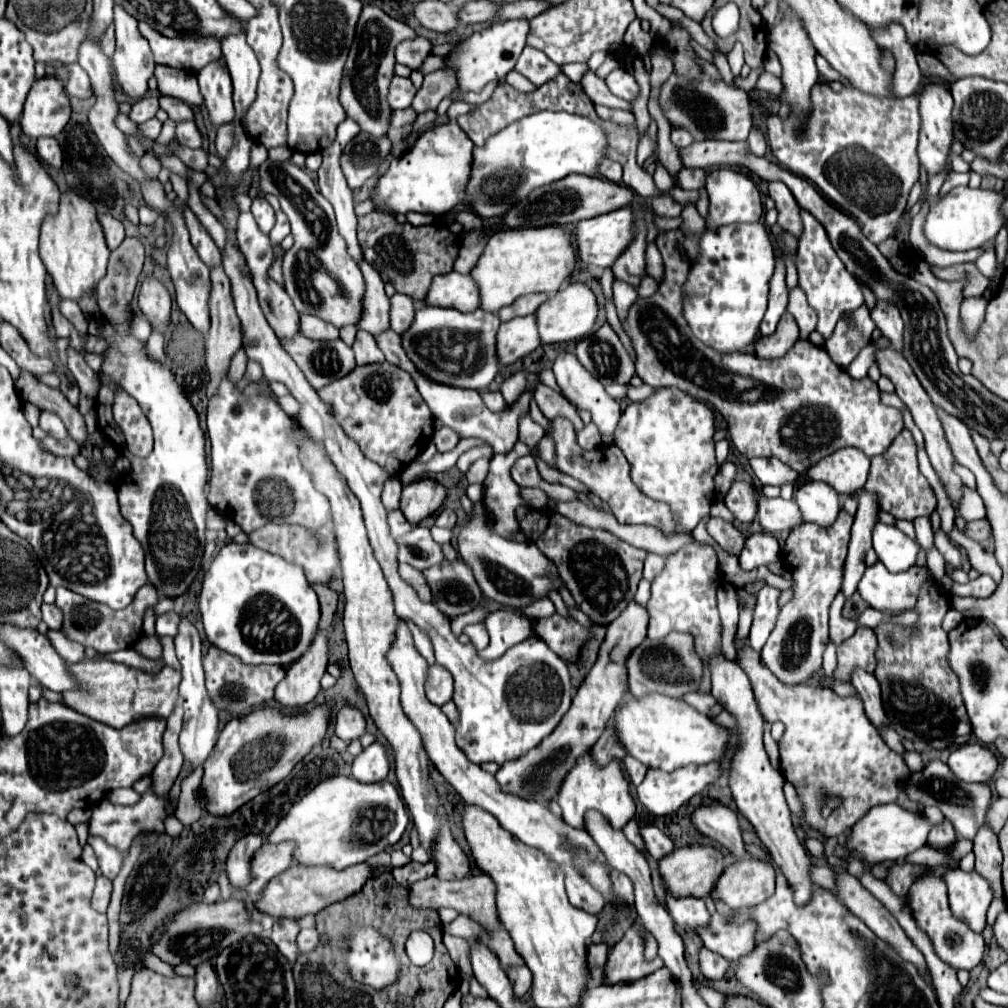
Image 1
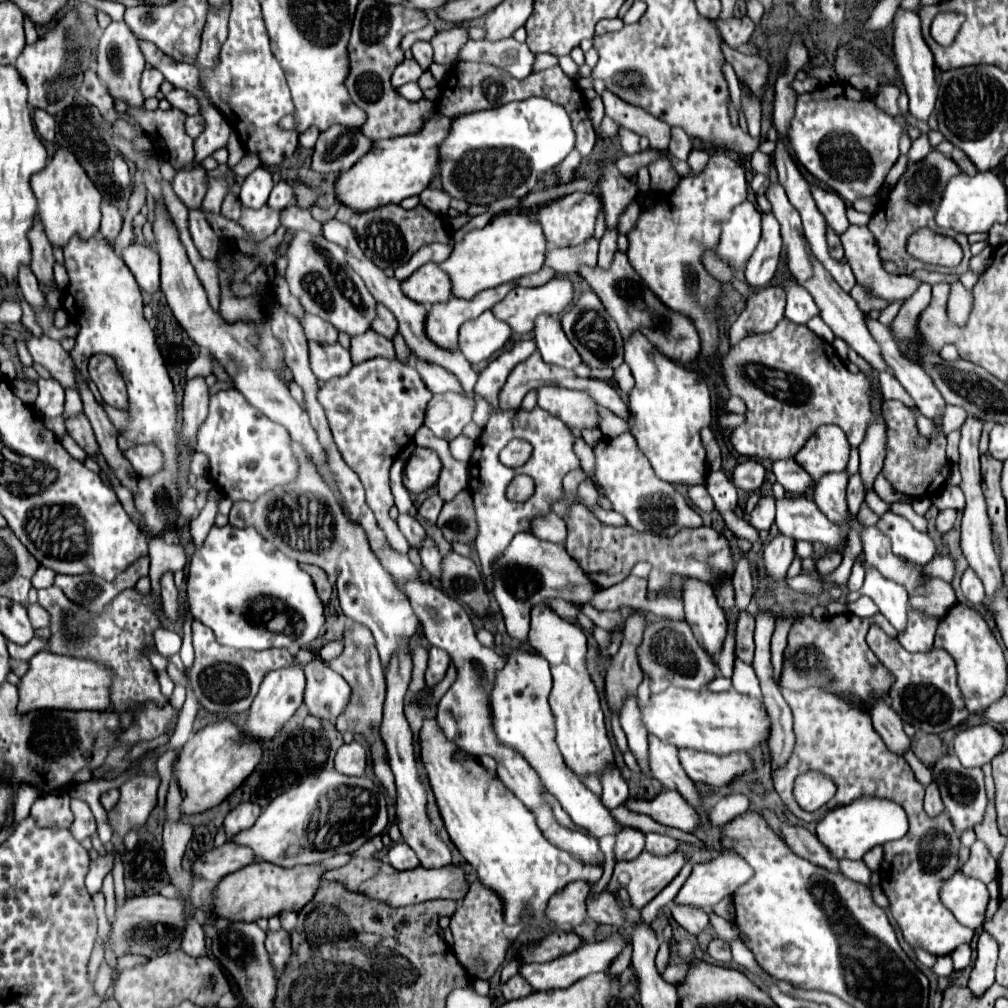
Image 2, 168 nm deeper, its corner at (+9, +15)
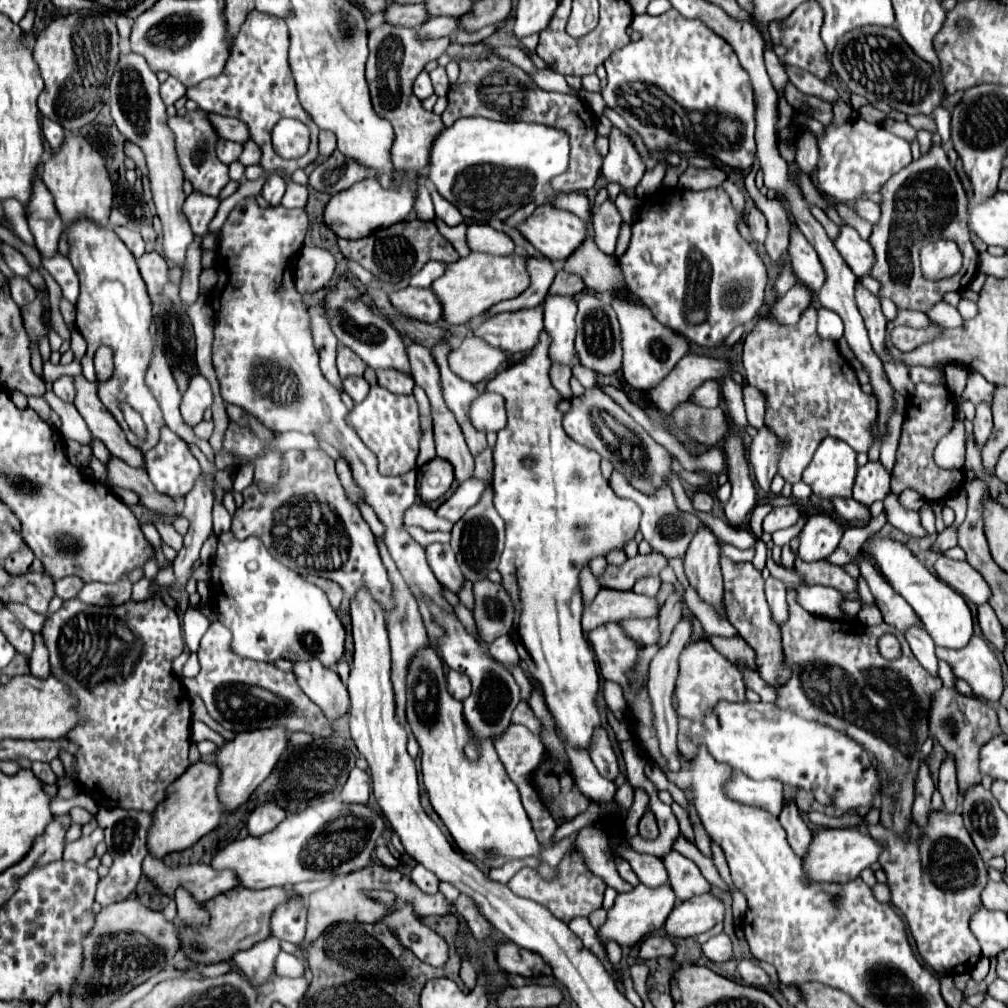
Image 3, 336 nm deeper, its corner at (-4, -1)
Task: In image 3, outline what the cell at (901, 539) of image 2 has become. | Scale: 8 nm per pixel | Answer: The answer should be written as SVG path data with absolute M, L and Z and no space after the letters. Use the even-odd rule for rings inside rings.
M941 554L939 560L933 564L933 570L939 580L943 580L947 586L955 588L959 594L963 594L975 606L989 602L989 584L969 562L951 560Z

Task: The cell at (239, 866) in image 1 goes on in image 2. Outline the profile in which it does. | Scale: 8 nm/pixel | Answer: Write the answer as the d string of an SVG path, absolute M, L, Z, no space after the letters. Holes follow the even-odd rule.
M238 804L224 820L224 832L226 832L226 840L230 842L238 832L250 828L258 816L260 816L260 806L258 804Z

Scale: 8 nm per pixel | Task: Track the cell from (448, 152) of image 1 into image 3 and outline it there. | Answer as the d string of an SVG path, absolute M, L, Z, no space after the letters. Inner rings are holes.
M399 172L397 174L397 188L383 190L377 176L367 176L365 180L357 182L353 188L331 196L327 206L323 208L323 222L339 236L339 238L365 238L379 228L387 228L391 224L403 222L407 214L413 210L417 194L417 178L415 172Z

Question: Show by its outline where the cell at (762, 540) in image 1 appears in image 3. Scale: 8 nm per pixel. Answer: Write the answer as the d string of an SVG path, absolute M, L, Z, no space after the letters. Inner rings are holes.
M779 506L779 508L773 508L765 520L763 520L763 530L773 534L775 530L781 530L781 528L789 528L797 522L799 518L799 508L797 506Z

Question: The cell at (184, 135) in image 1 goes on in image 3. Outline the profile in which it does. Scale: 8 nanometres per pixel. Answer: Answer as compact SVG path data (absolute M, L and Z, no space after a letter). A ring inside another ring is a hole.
M219 140L217 142L217 158L223 164L237 162L239 156L241 156L241 150L243 150L243 146L237 144L237 142L229 142L229 140Z

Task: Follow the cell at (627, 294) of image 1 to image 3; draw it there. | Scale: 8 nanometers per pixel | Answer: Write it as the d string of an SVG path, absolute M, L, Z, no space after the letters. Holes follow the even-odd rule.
M607 198L603 204L593 206L593 228L595 228L593 240L605 254L615 252L619 226L621 226L621 214L613 200Z

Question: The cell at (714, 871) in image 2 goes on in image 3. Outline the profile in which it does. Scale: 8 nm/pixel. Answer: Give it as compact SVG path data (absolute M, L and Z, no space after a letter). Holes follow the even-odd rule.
M703 894L689 898L673 908L663 930L673 938L691 938L711 930L717 922L723 920L725 908L723 902L713 894Z

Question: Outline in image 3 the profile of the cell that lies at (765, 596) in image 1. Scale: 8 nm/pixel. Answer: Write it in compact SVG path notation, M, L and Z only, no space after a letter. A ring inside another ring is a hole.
M811 514L799 538L799 558L805 562L815 562L819 558L827 558L843 536L845 528L827 514Z

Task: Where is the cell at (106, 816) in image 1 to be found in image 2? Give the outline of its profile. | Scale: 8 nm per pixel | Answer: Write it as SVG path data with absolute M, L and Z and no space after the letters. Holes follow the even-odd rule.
M52 792L48 796L40 796L34 804L30 814L38 820L38 826L58 826L58 828L70 828L72 826L72 810L70 810L70 796Z

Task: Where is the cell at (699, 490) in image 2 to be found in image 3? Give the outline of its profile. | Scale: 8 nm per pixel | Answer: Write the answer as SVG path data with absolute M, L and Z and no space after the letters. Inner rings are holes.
M697 490L691 498L691 504L697 512L711 512L713 510L713 498L705 490Z

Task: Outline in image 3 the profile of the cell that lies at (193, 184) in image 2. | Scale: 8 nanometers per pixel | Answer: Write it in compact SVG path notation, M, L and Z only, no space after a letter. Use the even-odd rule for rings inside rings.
M195 110L195 112L187 112L185 116L173 116L169 118L169 128L177 136L177 154L185 178L191 180L195 190L209 196L219 196L221 188L229 182L229 168L221 164L221 160L217 160L215 142L221 136L217 136L217 130L213 128L213 124L209 124L207 114L203 110Z

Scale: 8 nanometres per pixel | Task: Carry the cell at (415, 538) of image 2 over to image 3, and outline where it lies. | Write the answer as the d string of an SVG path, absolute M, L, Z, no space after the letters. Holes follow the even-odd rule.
M429 544L427 548L427 562L437 576L437 580L451 592L459 594L461 584L465 582L461 570L457 568L457 560L449 544Z

